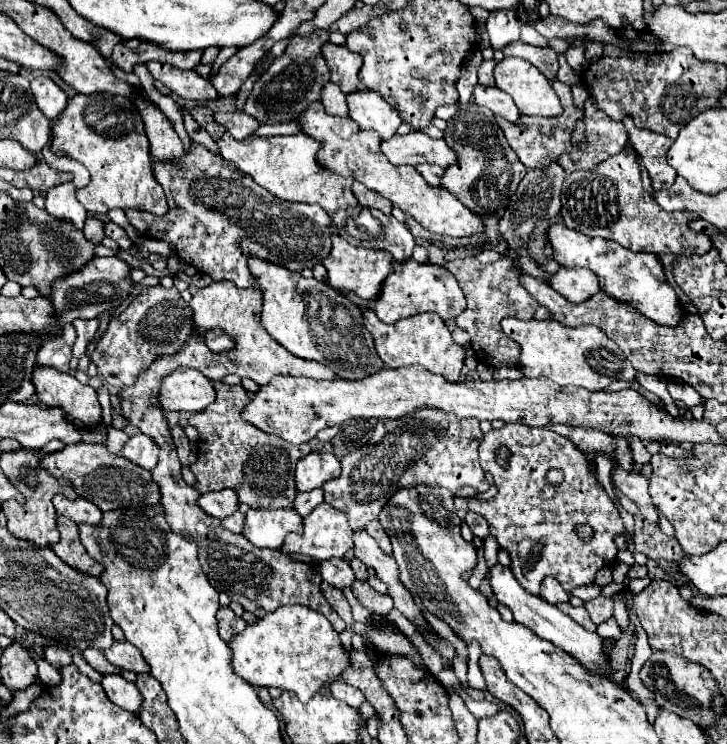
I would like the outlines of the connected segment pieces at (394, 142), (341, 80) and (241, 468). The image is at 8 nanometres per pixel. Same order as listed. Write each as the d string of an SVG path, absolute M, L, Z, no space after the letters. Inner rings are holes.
M412 131L408 135L394 135L392 139L382 141L380 149L392 163L436 163L446 169L458 161L456 151L450 149L442 139L432 139L420 131Z
M330 41L324 43L322 55L330 67L330 81L334 81L342 93L356 93L364 91L366 87L358 79L358 71L362 65L362 57L358 53L348 51L344 45L334 45Z
M216 379L212 385L216 389L216 401L204 411L192 413L188 419L200 433L198 461L190 467L196 475L196 491L208 493L232 487L238 493L240 503L246 503L250 509L290 509L296 497L294 467L298 459L310 453L310 445L292 445L248 425L240 417L240 409L250 401L242 385L224 385ZM230 473L236 475L230 477Z

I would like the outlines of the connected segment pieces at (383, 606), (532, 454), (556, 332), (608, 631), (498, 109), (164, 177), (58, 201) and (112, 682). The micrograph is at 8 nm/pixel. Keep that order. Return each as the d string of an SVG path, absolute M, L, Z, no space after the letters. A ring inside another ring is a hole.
M354 581L352 585L352 591L356 595L356 599L370 611L370 613L390 613L394 603L388 595L380 595L376 593L366 581Z
M508 423L498 431L492 429L484 433L478 447L478 459L482 469L492 475L498 493L486 501L468 499L468 509L488 521L490 535L496 539L500 549L510 553L510 569L526 591L542 597L540 585L546 575L556 577L566 591L572 591L574 587L594 583L598 569L614 565L618 553L614 539L626 533L624 521L614 501L598 483L588 455L568 441L568 437L546 427ZM500 445L506 445L512 451L506 469L494 459L494 449ZM550 469L560 469L564 473L560 485L550 485L546 481ZM578 523L594 527L594 539L590 543L580 541L574 533L574 525Z
M502 319L502 331L520 347L520 371L526 377L548 377L558 385L576 385L590 391L604 391L614 381L632 381L636 371L606 333L592 325L566 327L554 319L520 321Z
M613 617L597 626L597 633L603 638L618 640L621 632L620 627L618 627Z
M476 85L474 87L474 103L488 107L492 113L502 115L508 121L518 121L520 119L520 111L516 109L512 97L508 97L508 93L500 91L498 87L488 87L488 85Z
M192 141L190 151L184 153L180 161L152 161L152 171L168 199L168 213L164 215L168 223L154 223L152 213L126 209L128 223L140 235L146 233L146 237L150 239L160 239L170 243L180 261L184 261L186 265L192 265L200 273L210 275L214 281L228 279L236 287L254 287L256 277L248 269L250 255L280 267L286 267L290 271L302 271L306 267L322 263L322 259L328 255L328 249L332 245L330 235L336 233L336 227L332 225L330 215L320 205L280 201L278 197L268 193L264 187L260 187L252 177L238 171L236 165L232 165L230 161L224 161L220 155L208 151L204 145L198 145Z
M62 183L52 187L46 193L46 213L58 221L70 221L76 229L84 227L88 217L86 209L76 199L76 189L70 183Z
M112 673L112 675L102 675L100 685L104 687L108 699L114 701L118 707L128 709L130 713L138 713L138 709L140 709L140 691L136 689L134 683L130 683L124 677Z

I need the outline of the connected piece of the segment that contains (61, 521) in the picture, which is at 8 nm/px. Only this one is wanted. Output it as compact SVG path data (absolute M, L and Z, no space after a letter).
M58 517L58 531L60 531L60 541L56 545L52 545L50 549L68 565L72 565L74 569L88 573L88 575L100 575L102 565L96 563L84 549L84 545L80 543L80 533L78 533L78 525L68 519L68 517Z

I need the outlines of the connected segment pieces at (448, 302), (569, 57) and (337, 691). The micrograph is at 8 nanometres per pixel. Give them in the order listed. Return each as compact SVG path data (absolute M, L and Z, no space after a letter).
M408 257L404 261L394 261L394 271L384 279L380 295L376 299L364 301L364 299L356 297L354 293L346 293L346 291L342 295L348 297L350 301L354 301L360 309L372 309L376 313L376 317L384 323L396 323L400 319L406 319L406 317L418 315L418 313L426 313L426 311L434 311L446 321L446 319L458 317L466 309L464 293L458 285L456 277L452 277L452 273L448 273L440 265L418 263L412 257Z
M574 41L574 47L568 49L568 51L564 53L564 57L566 57L566 61L568 61L568 65L570 65L572 69L582 67L582 63L586 63L586 57L584 57L584 43L582 43L582 41Z
M334 681L334 685L330 685L330 693L332 693L332 697L336 697L338 701L344 701L346 705L350 705L350 707L354 707L354 709L358 709L360 703L364 703L364 695L362 695L358 689L346 685L344 681Z

